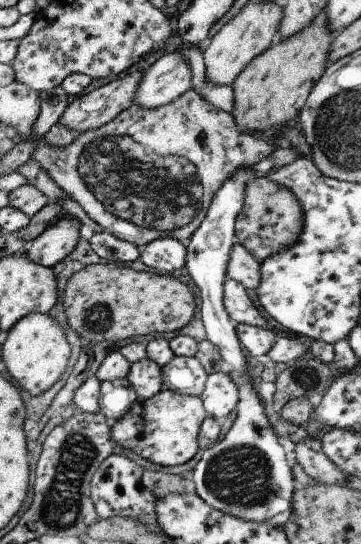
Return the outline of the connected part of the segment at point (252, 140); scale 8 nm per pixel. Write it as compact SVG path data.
M190 89L182 93L178 99L174 99L174 101L166 105L152 109L148 109L148 107L138 107L138 105L132 103L130 107L122 110L108 123L96 129L90 129L77 134L75 140L64 147L50 147L50 145L44 143L43 137L40 137L40 139L35 140L34 151L32 151L30 159L37 161L38 165L49 174L50 179L54 181L63 195L79 203L82 211L84 211L94 223L97 223L101 230L110 232L118 239L133 243L140 249L145 244L150 243L150 241L158 239L158 237L174 237L174 239L178 239L178 241L186 247L186 245L188 245L188 239L190 239L192 232L196 231L196 228L200 225L208 209L210 200L214 197L214 193L216 193L216 190L222 185L222 182L228 179L228 177L232 177L232 173L236 171L236 167L253 165L260 161L260 159L270 155L272 150L270 143L266 143L258 137L252 137L250 133L240 133L240 131L236 129L236 123L234 123L231 114L216 109L214 105L208 103L208 101L204 101L198 93Z

